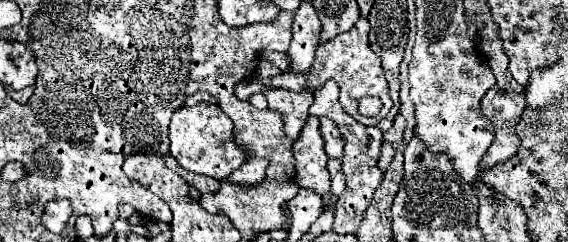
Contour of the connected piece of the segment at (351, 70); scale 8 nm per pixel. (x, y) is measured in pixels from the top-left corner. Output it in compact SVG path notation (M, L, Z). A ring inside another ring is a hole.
M359 18L355 22L355 26L339 36L335 36L331 42L327 44L321 44L317 46L317 52L315 52L315 62L311 66L311 74L309 74L309 90L315 90L319 88L323 82L327 80L335 80L341 88L341 94L339 94L339 102L343 106L343 110L347 114L351 114L357 122L361 124L367 124L367 126L377 126L389 112L391 108L391 98L387 94L387 82L385 82L385 74L383 74L383 68L381 68L381 60L375 52L371 52L371 44L369 44L369 20L367 18ZM363 96L377 96L381 102L383 102L383 108L377 116L369 118L369 116L361 116L359 114L359 100Z

